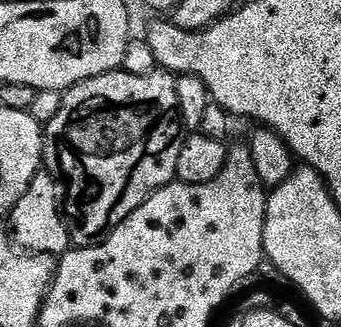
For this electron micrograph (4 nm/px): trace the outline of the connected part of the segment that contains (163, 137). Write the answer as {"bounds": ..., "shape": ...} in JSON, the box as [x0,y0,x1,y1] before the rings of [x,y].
{"bounds":[43,71,183,248],"shape":[[[124,71],[104,73],[72,85],[63,93],[63,107],[55,119],[43,127],[44,168],[63,186],[63,212],[69,224],[69,239],[76,248],[97,245],[131,211],[164,185],[173,184],[179,167],[179,151],[183,140],[181,115],[178,113],[177,77],[168,71],[147,75],[131,75]]]}

